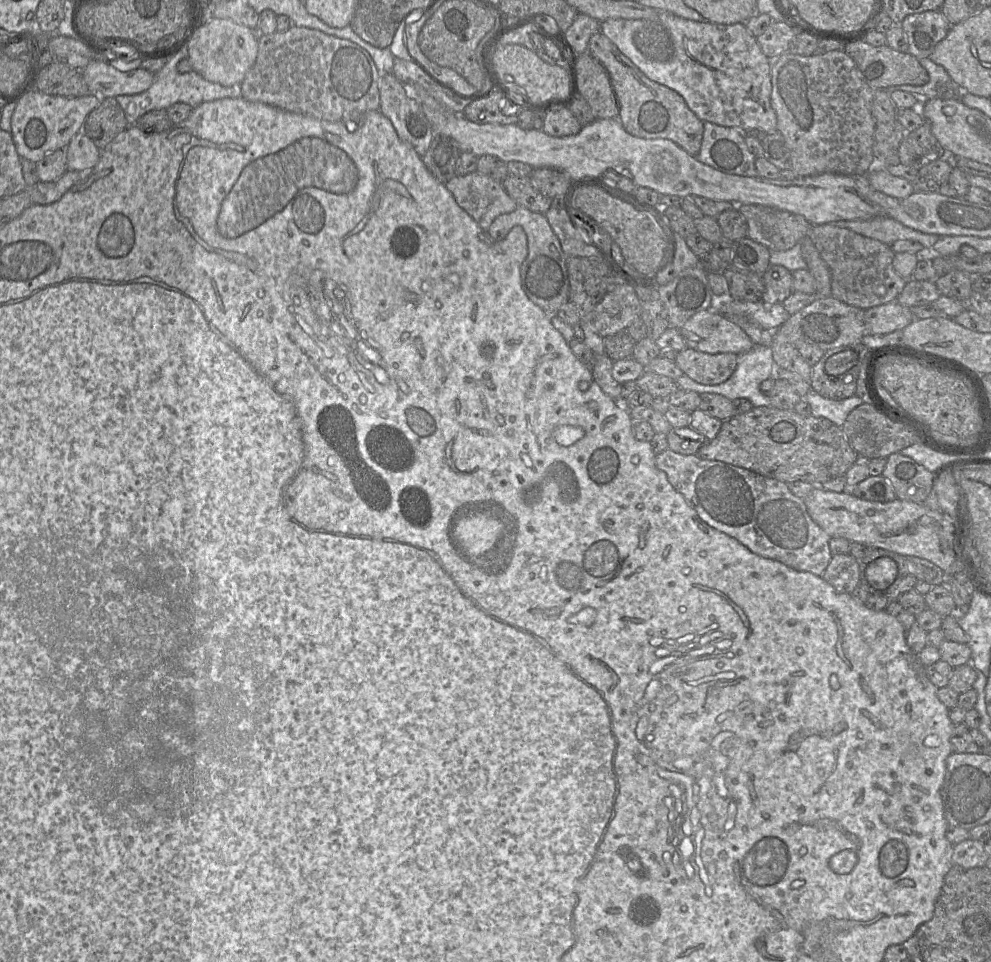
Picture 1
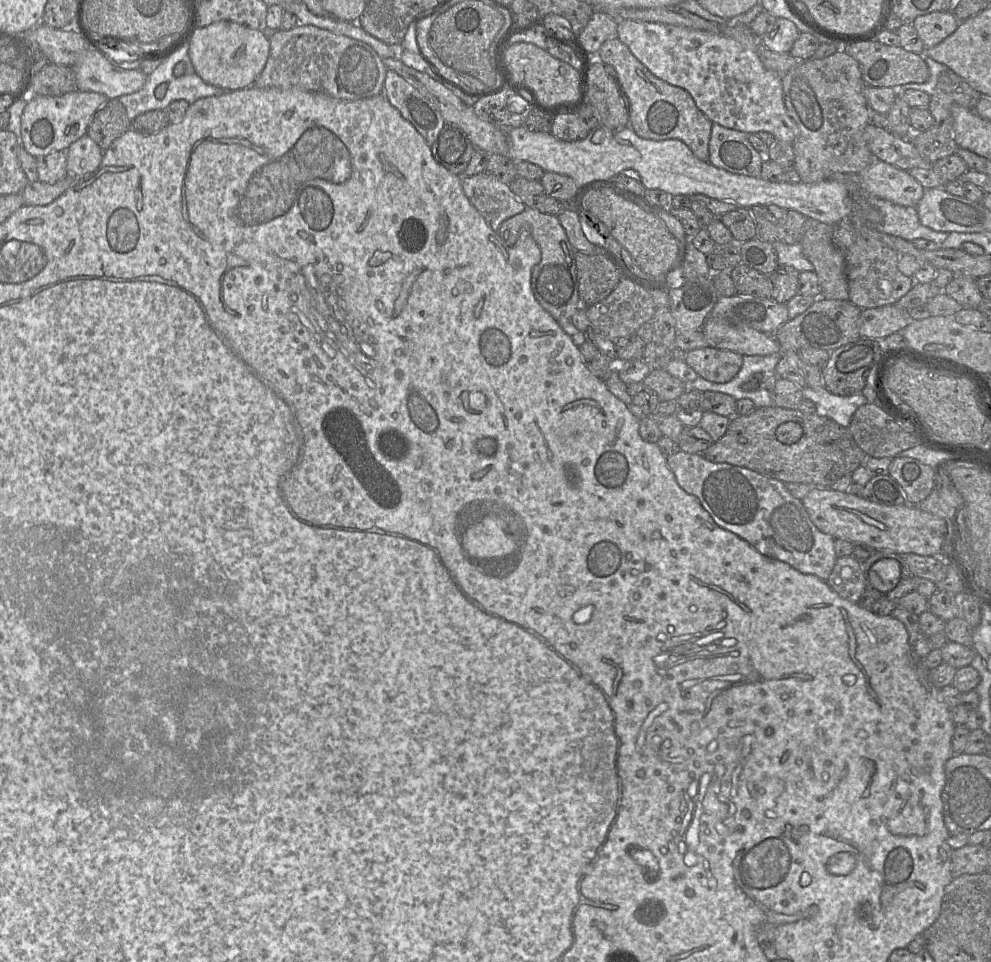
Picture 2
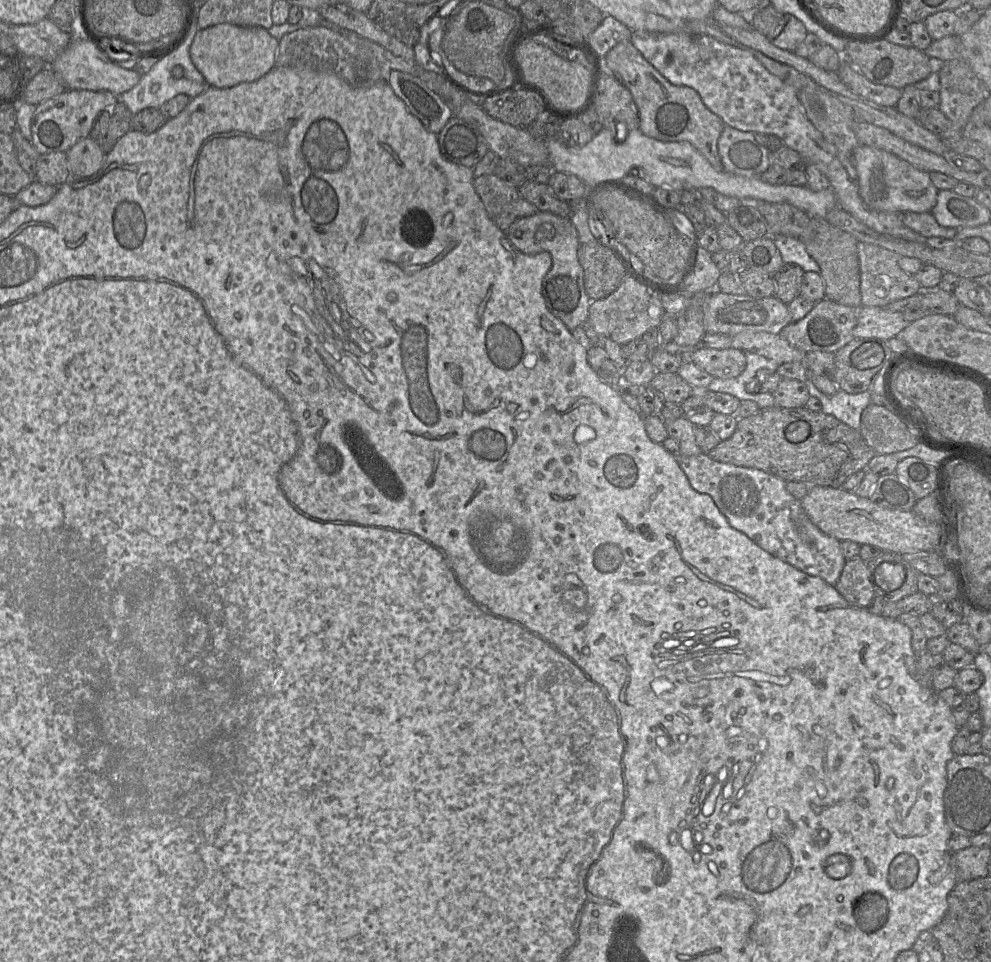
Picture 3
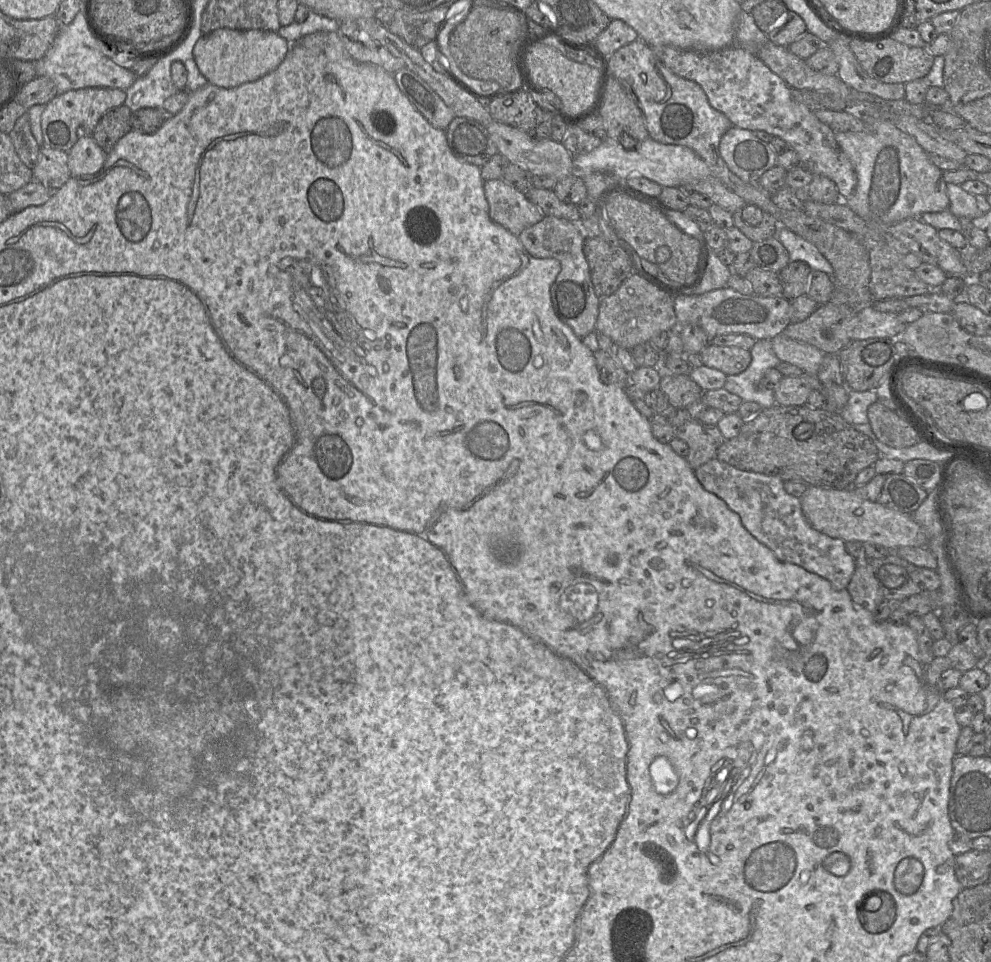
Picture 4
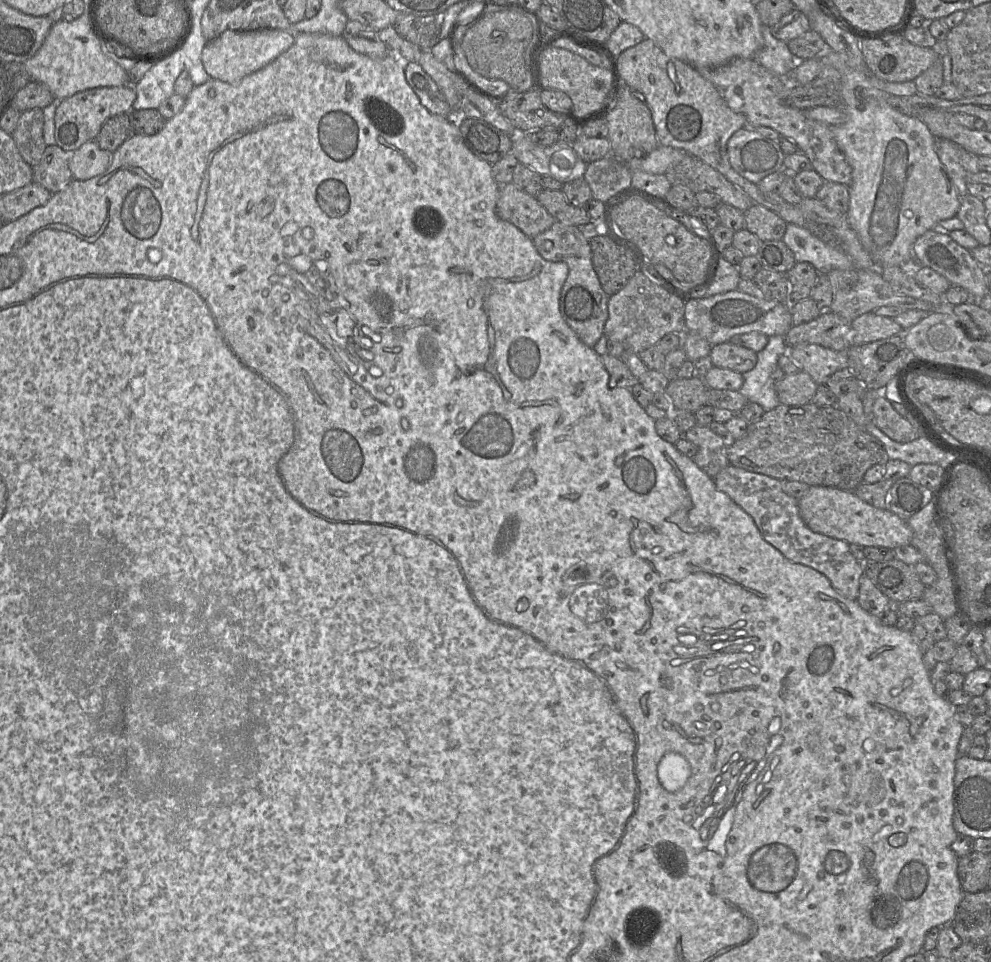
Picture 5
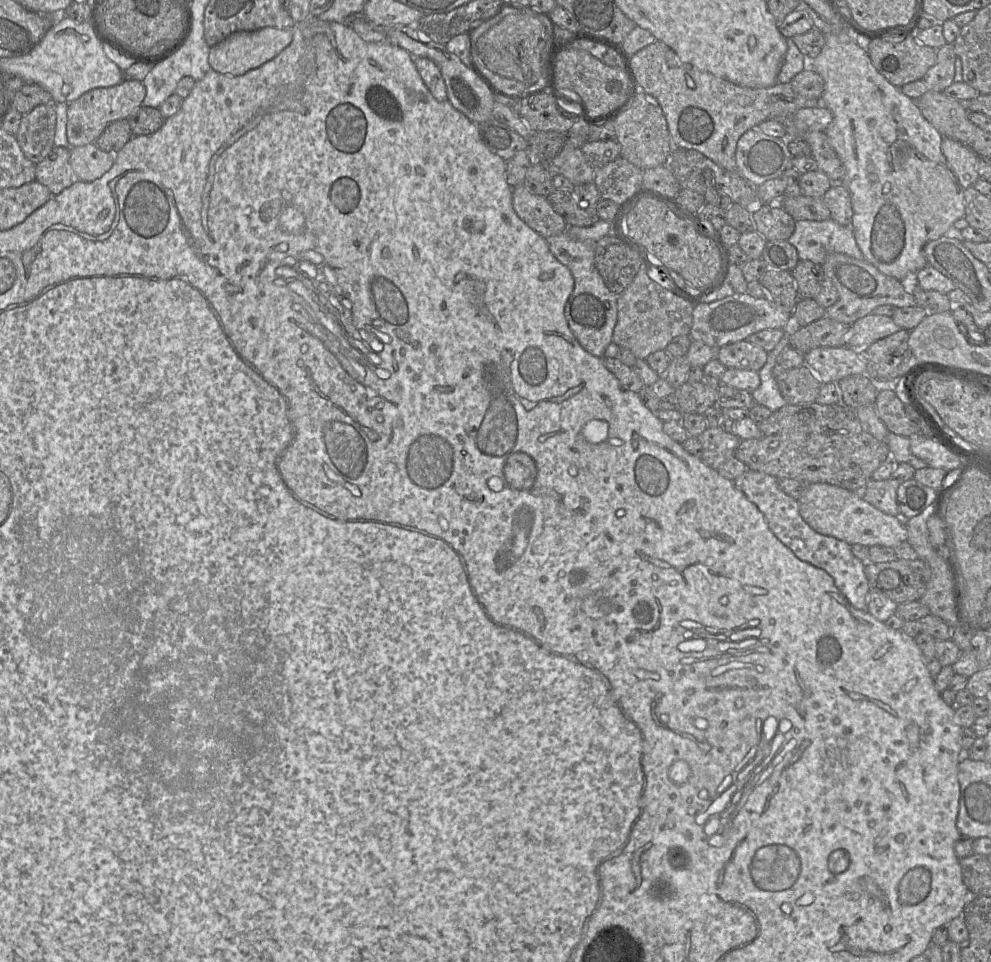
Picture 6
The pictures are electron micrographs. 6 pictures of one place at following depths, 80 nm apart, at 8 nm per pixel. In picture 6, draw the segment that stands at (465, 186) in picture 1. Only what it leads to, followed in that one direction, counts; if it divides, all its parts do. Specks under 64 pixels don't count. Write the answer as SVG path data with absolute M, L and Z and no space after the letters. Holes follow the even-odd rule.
M523 185L512 188L512 204L516 214L544 238L558 235L568 228L544 196L528 191Z

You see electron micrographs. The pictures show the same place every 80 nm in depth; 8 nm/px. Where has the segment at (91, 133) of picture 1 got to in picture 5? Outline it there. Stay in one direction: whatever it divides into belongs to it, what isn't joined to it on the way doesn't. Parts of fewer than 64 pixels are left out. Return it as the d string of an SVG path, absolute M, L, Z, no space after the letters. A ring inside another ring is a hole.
M125 111L108 118L95 140L101 149L113 153L134 134L130 111Z

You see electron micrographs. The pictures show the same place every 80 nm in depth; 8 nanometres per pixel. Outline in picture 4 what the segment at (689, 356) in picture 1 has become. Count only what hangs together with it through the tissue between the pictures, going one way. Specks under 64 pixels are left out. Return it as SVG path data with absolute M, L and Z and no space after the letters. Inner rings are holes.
M709 344L699 356L703 366L719 370L726 376L742 373L751 362L750 351L738 347Z

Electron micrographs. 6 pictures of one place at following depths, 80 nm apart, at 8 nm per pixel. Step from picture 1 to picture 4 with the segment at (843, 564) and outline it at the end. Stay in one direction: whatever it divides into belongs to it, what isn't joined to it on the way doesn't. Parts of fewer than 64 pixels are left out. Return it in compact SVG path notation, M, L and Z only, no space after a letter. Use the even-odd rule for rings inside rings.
M869 560L858 561L846 590L856 604L872 613L885 600Z

